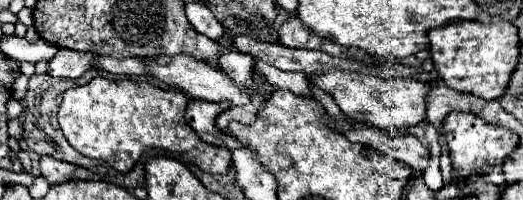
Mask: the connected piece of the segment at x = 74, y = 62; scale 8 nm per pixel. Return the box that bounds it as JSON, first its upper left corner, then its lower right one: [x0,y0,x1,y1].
[48,49,96,79]

